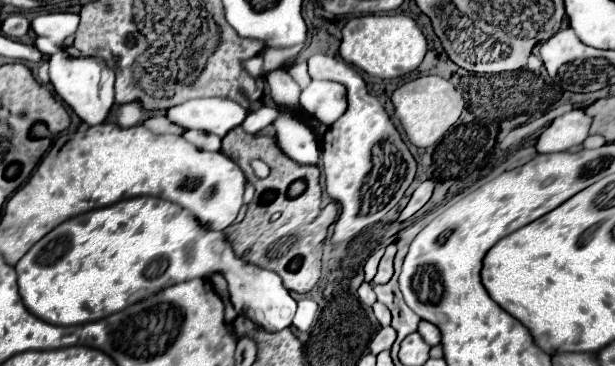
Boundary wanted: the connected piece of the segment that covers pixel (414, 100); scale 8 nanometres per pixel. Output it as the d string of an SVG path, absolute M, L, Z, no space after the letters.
M426 75L400 85L392 93L392 105L394 105L394 115L402 123L410 143L416 147L430 147L438 143L446 135L446 131L458 121L464 109L464 99L450 81L436 75Z

